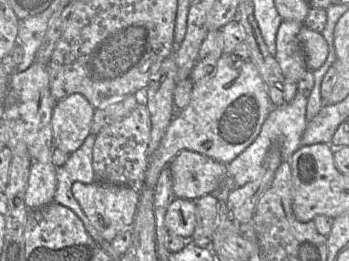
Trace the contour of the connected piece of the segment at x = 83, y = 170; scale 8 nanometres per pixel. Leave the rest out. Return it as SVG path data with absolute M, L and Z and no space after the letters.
M90 133L84 140L83 144L76 151L69 154L66 163L61 167L56 167L55 176L57 188L53 202L72 210L72 212L82 220L90 235L101 243L99 234L90 224L71 191L74 182L88 184L97 181L92 165L95 137L96 136L93 133Z

